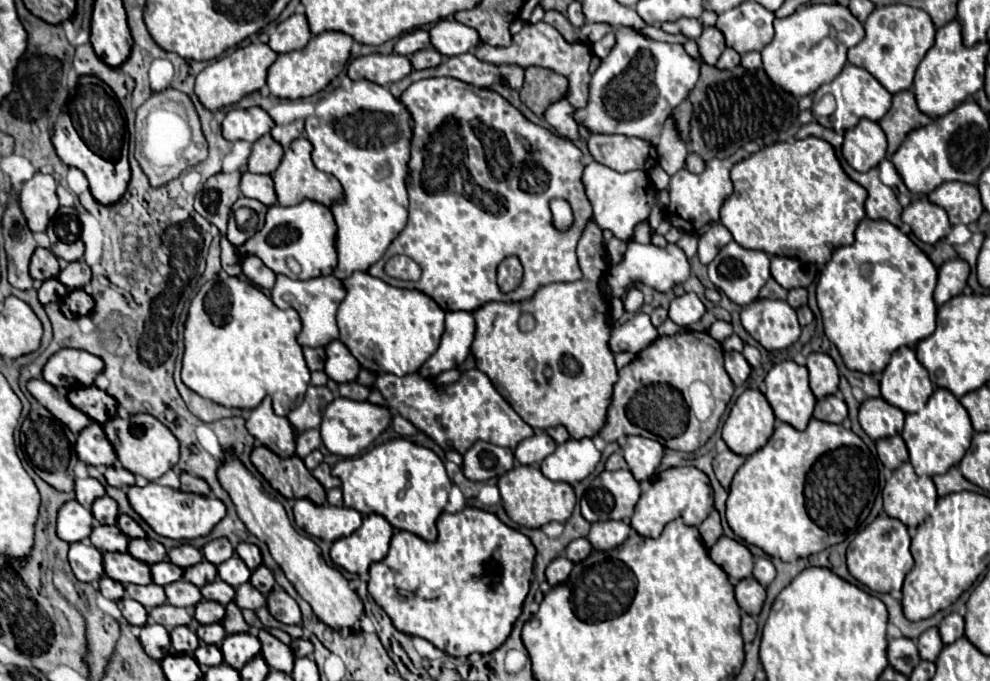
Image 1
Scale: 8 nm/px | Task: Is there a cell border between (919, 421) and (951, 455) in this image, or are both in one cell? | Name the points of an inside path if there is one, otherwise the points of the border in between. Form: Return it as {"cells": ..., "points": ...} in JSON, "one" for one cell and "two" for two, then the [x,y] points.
{"cells":"one","points":[[926,433],[952,451]]}

